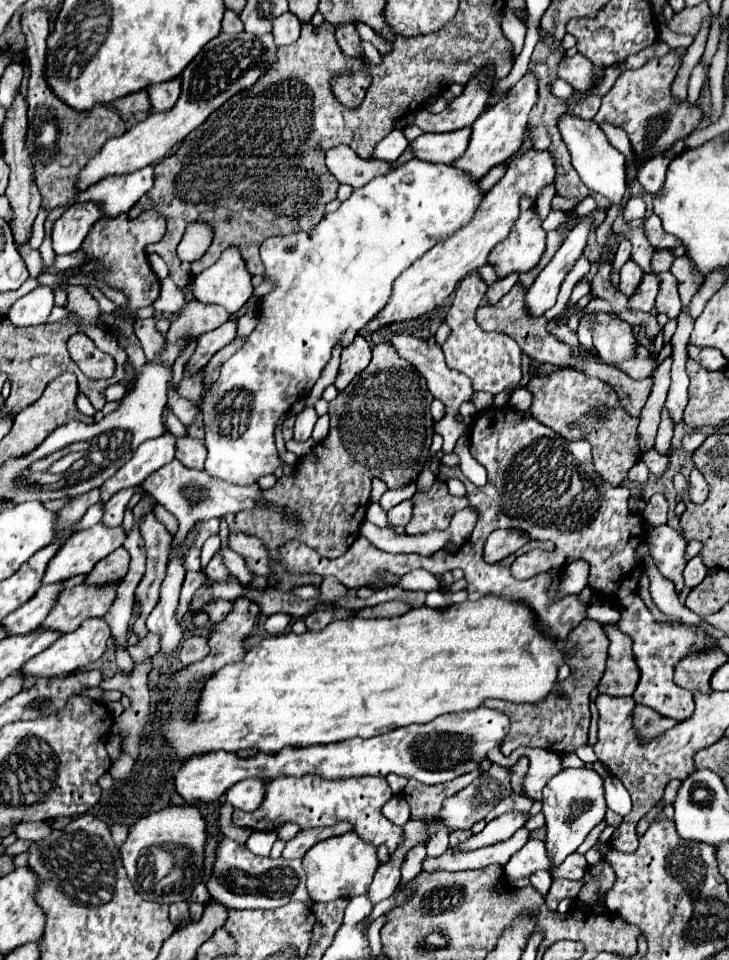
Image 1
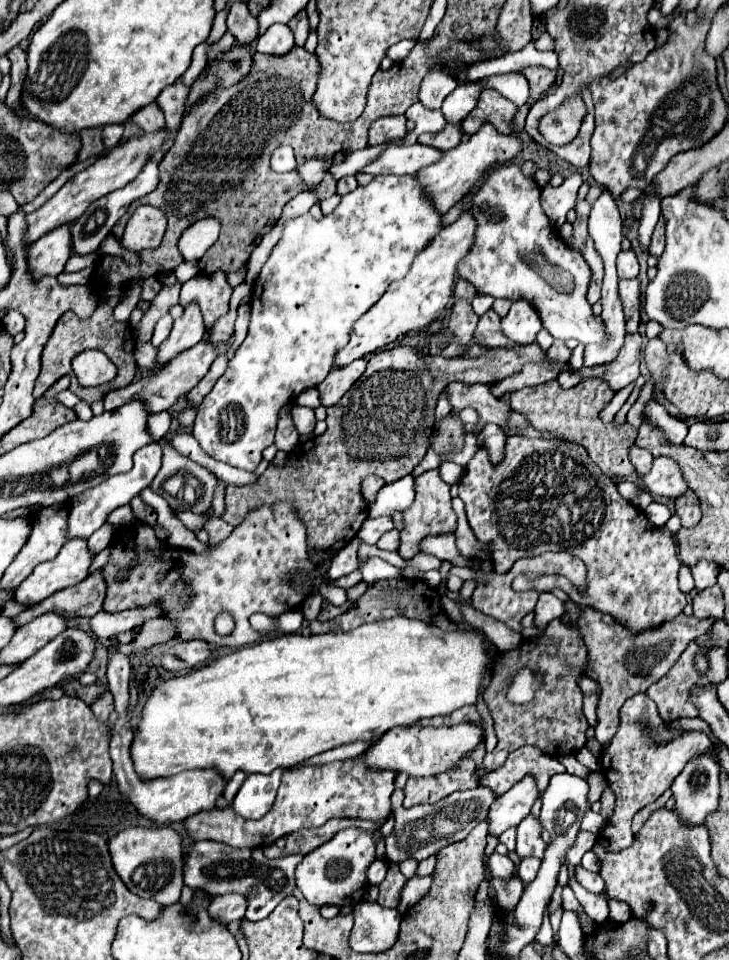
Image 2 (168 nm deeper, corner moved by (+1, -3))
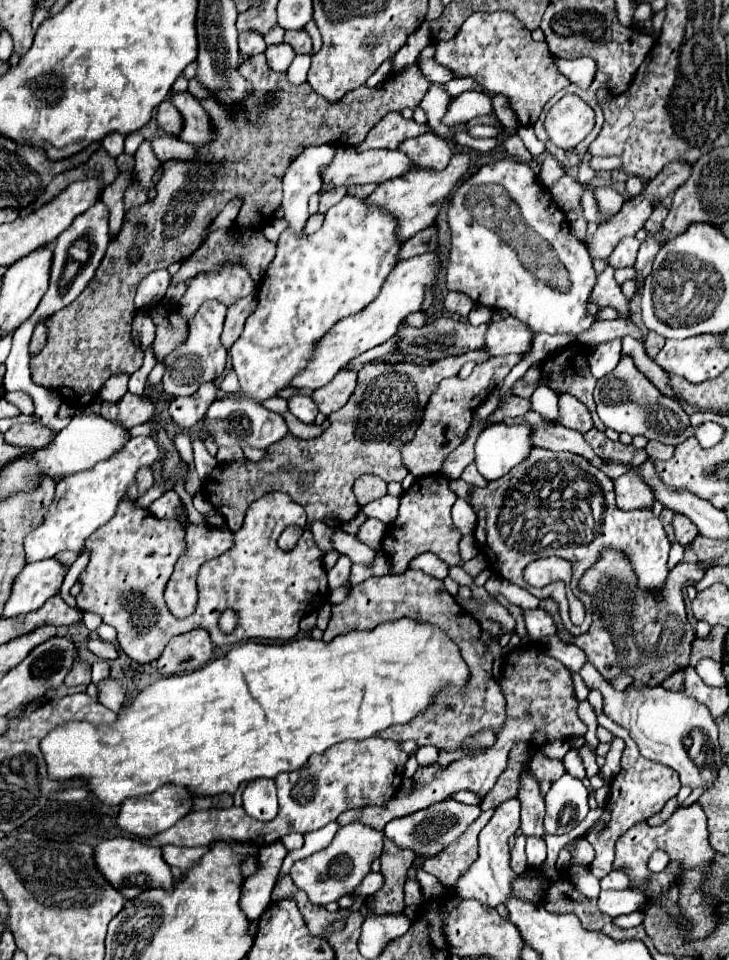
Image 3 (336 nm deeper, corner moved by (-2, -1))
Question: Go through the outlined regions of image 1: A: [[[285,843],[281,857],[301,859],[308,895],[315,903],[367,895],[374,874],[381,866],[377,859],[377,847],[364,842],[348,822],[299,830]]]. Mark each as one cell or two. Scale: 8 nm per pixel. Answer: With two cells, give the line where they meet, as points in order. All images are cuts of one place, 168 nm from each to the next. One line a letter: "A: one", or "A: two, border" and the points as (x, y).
A: two, border (352, 831), (322, 839), (301, 859)

